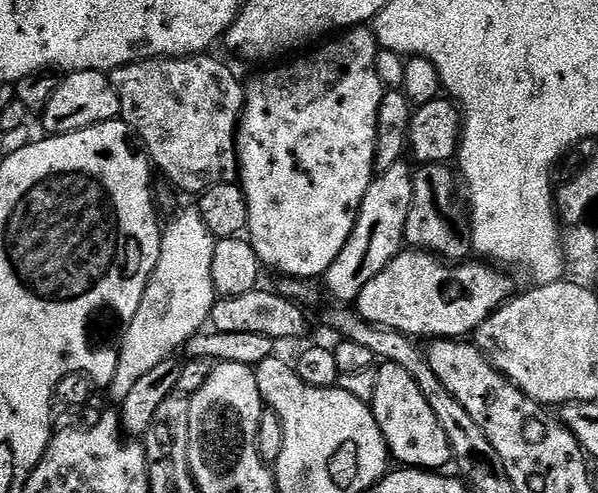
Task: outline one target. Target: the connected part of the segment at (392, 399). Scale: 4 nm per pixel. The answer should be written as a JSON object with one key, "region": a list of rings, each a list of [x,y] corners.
{"region":[[[384,361],[375,370],[375,391],[369,405],[377,420],[377,428],[381,428],[388,455],[394,461],[396,458],[400,467],[439,472],[447,468],[443,466],[452,465],[449,436],[445,436],[445,428],[441,428],[433,408],[429,408],[425,392],[421,392],[417,380],[413,380],[405,368]]]}

